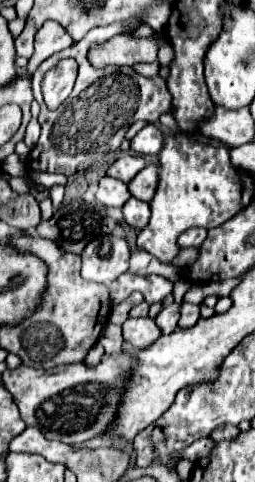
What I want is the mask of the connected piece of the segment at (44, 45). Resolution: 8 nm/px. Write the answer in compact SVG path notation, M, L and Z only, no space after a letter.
M52 20L44 22L40 28L40 36L36 36L36 42L34 42L36 52L28 62L28 72L32 74L42 60L46 60L48 56L52 56L64 48L70 48L72 44L74 42L70 40L66 30L58 22L52 22Z

